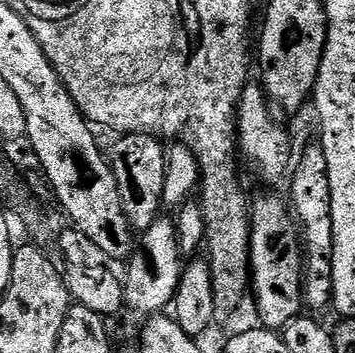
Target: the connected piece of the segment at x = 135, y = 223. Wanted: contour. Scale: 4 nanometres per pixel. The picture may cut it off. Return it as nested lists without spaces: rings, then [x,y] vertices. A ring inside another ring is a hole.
[[[149,132],[140,134],[126,134],[118,137],[117,151],[111,154],[111,165],[113,175],[119,184],[119,200],[123,200],[123,212],[127,216],[130,226],[134,231],[143,232],[151,228],[153,221],[162,213],[164,200],[164,176],[167,150],[160,137],[154,136]]]

